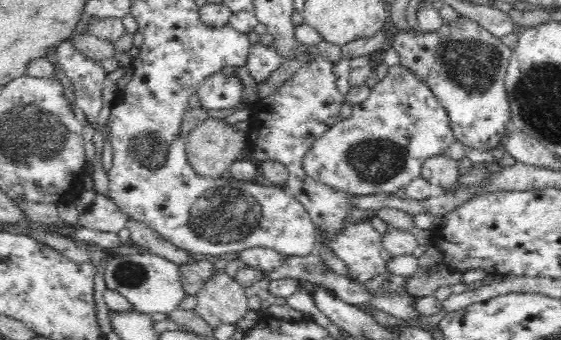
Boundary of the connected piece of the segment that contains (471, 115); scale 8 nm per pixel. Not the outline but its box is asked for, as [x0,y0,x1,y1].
[389,17,513,149]

